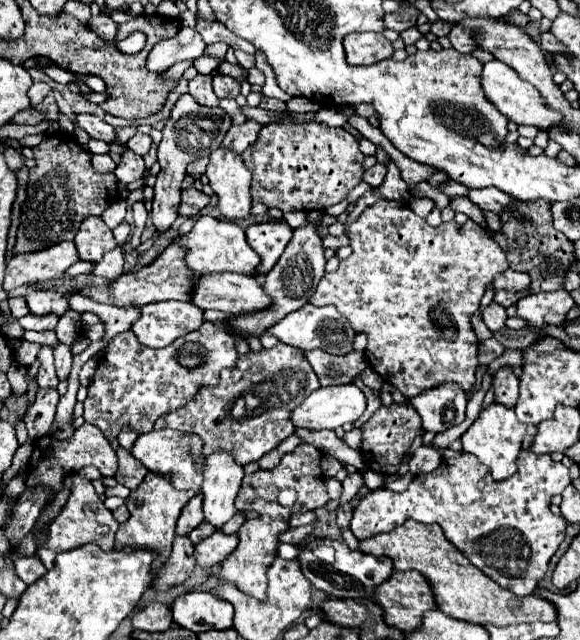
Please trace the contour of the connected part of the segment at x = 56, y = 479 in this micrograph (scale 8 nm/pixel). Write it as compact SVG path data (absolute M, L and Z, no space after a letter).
M83 423L75 431L75 435L71 439L67 439L67 441L57 441L51 435L45 435L45 437L37 439L35 445L33 445L31 461L29 461L27 487L47 485L47 487L53 489L53 495L55 495L63 487L63 477L67 473L77 473L85 465L97 467L105 477L113 477L115 475L115 451L111 449L107 437L95 425L91 425L91 423Z

